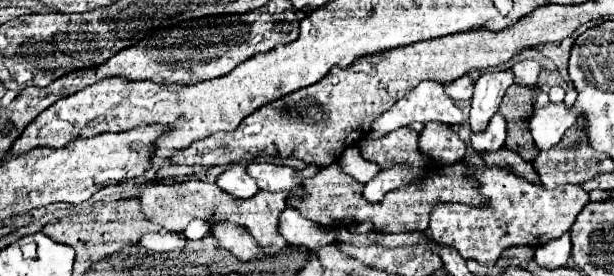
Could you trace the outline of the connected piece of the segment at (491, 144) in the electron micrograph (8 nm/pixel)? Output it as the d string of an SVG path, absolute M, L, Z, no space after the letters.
M493 115L487 129L479 133L471 133L471 147L475 151L495 151L505 143L505 119L503 115Z

